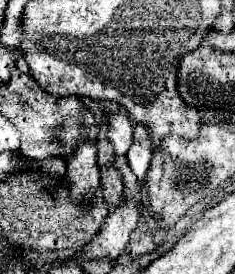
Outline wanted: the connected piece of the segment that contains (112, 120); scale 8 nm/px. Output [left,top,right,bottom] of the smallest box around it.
[108,112,132,154]

